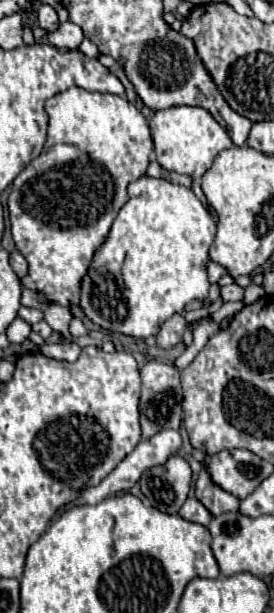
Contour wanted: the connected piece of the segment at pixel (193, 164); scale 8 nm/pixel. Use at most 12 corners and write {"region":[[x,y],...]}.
{"region":[[198,106],[148,124],[158,164],[204,176],[228,132]]}

